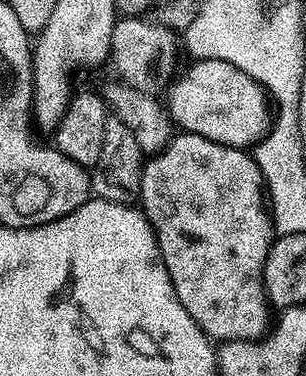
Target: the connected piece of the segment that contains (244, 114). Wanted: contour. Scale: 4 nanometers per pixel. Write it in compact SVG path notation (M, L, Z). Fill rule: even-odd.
M200 58L190 64L192 66L183 75L180 73L165 90L167 92L165 109L170 114L172 123L180 131L205 136L205 140L213 140L217 144L247 148L258 143L269 129L269 98L263 87L245 72L241 72L241 68L237 68L225 60Z

